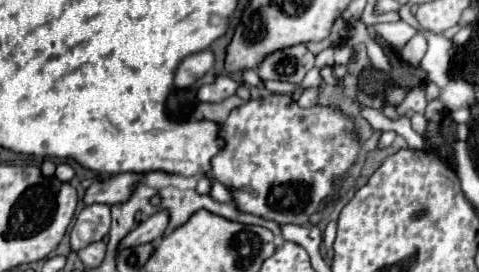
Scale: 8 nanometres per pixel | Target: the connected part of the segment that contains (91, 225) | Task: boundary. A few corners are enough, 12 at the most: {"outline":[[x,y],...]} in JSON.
{"outline":[[107,204],[85,206],[71,230],[71,250],[103,240]]}

